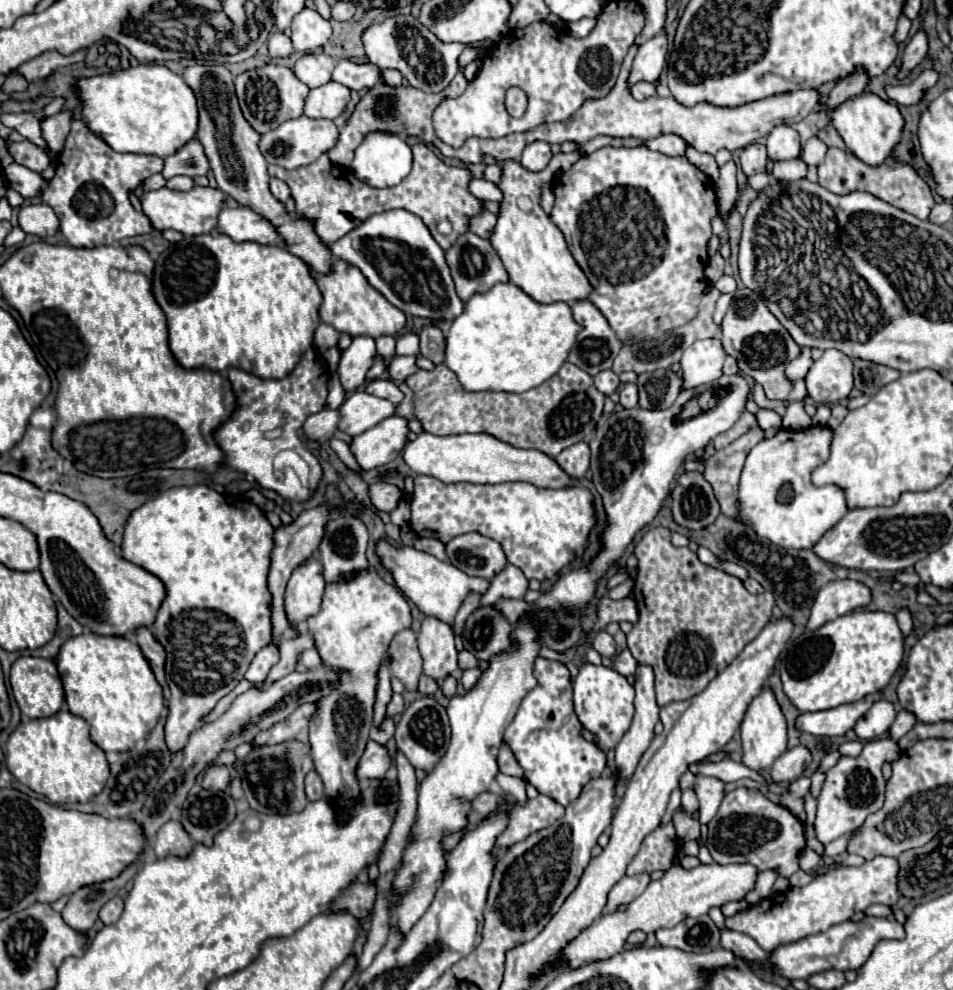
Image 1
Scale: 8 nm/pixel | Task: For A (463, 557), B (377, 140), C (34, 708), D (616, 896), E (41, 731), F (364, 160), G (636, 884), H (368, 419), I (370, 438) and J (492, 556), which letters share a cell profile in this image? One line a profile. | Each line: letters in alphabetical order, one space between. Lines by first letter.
A J
B F
C
D G
E
H
I

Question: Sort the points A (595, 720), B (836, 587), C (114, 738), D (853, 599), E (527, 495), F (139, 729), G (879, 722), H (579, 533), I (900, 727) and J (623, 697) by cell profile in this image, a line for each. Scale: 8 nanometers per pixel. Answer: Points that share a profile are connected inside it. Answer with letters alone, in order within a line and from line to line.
A J
B D
C F
E H
G
I

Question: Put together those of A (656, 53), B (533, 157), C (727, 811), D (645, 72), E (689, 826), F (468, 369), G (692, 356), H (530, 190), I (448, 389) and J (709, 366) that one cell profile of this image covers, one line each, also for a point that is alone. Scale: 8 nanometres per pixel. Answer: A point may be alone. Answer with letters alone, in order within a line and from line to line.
A D
B
C
E
F
G J
H
I

